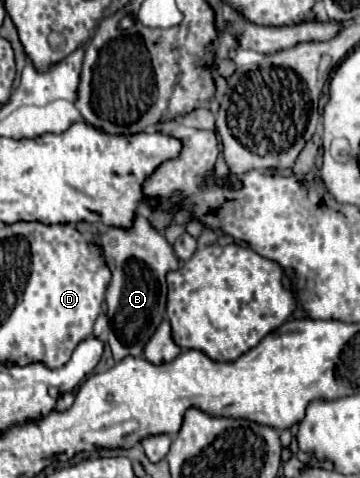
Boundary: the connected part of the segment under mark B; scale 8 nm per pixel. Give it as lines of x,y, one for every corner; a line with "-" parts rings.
136,217
132,229
108,229
96,239
96,243
104,249
104,261
112,271
112,281
106,293
106,315
110,321
108,345
116,361
124,359
126,355
140,357
148,339
154,335
166,315
166,273
176,271
180,263
172,251
172,245
162,233
152,229
144,217

